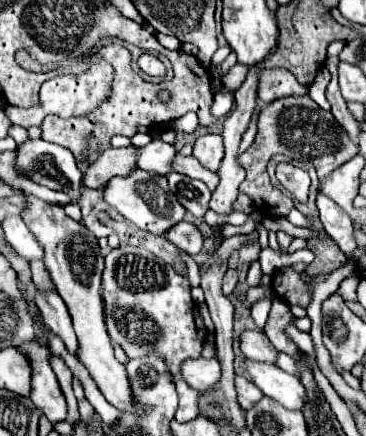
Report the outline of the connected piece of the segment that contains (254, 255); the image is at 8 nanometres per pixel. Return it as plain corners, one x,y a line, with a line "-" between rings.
252,243
252,245
246,245
240,249
240,267
248,267
252,261
256,261
260,255
260,245
258,243

